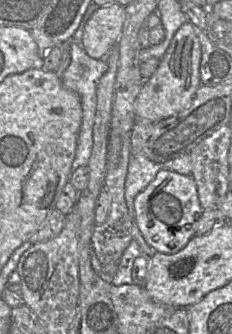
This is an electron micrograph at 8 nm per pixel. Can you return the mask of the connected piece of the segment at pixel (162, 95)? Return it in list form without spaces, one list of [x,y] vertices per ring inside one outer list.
[[[188,21],[175,33],[155,73],[145,80],[135,101],[136,121],[158,122],[186,110],[201,86],[198,30]]]

